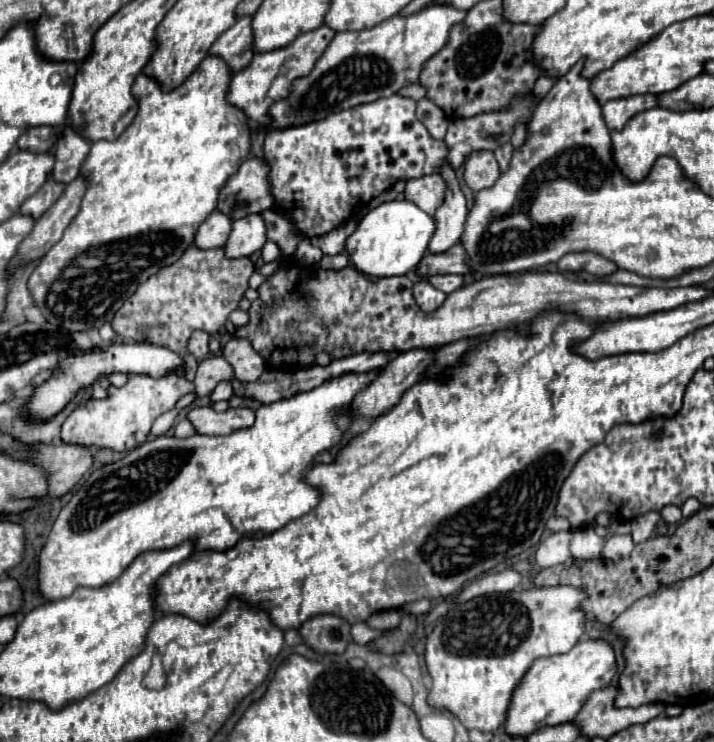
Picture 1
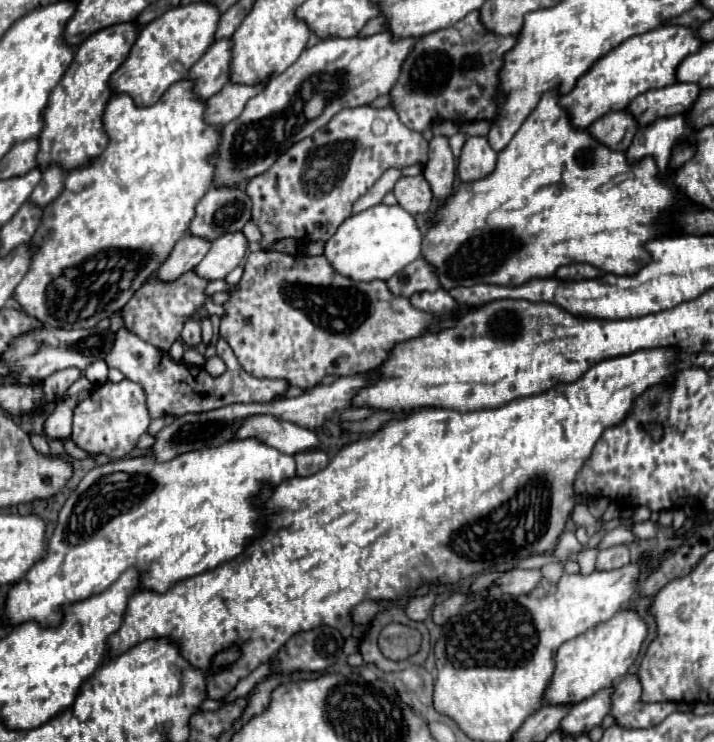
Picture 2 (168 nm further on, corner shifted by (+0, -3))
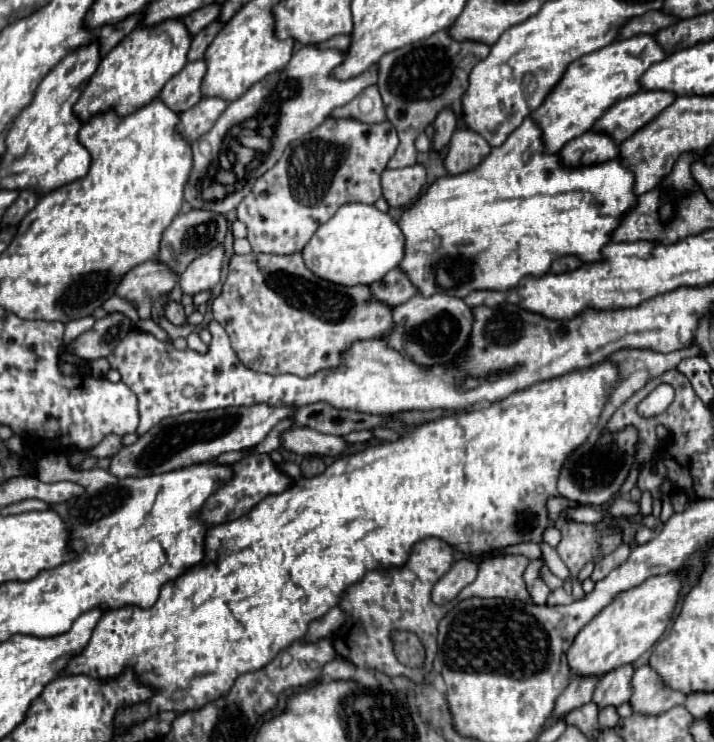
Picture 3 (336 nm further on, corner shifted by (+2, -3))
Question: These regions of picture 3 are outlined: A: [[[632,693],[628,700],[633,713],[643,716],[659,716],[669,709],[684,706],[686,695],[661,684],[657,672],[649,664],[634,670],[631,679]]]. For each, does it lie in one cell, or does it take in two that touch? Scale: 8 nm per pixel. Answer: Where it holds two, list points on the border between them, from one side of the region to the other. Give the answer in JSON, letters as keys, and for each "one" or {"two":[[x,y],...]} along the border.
{"A":"one"}

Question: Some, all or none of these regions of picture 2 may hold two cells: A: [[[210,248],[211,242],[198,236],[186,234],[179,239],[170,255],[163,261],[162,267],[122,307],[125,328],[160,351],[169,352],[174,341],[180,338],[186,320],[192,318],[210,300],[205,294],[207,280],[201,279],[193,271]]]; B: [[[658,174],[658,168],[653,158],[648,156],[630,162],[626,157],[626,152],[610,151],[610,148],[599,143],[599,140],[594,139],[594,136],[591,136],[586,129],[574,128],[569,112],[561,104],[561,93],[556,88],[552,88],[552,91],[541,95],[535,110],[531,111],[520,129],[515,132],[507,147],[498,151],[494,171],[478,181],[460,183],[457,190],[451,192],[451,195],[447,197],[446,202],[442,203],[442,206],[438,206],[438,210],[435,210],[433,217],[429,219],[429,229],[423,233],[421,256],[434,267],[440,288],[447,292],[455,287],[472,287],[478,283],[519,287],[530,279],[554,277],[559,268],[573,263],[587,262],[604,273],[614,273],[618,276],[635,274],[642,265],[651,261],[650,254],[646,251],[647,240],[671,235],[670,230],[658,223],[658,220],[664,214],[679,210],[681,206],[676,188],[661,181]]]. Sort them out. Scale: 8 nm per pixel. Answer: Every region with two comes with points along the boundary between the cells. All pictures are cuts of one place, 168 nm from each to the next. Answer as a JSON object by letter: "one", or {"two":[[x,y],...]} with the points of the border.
{"A":{"two":[[192,270],[187,270],[170,282],[163,282],[153,277]]},"B":"one"}

